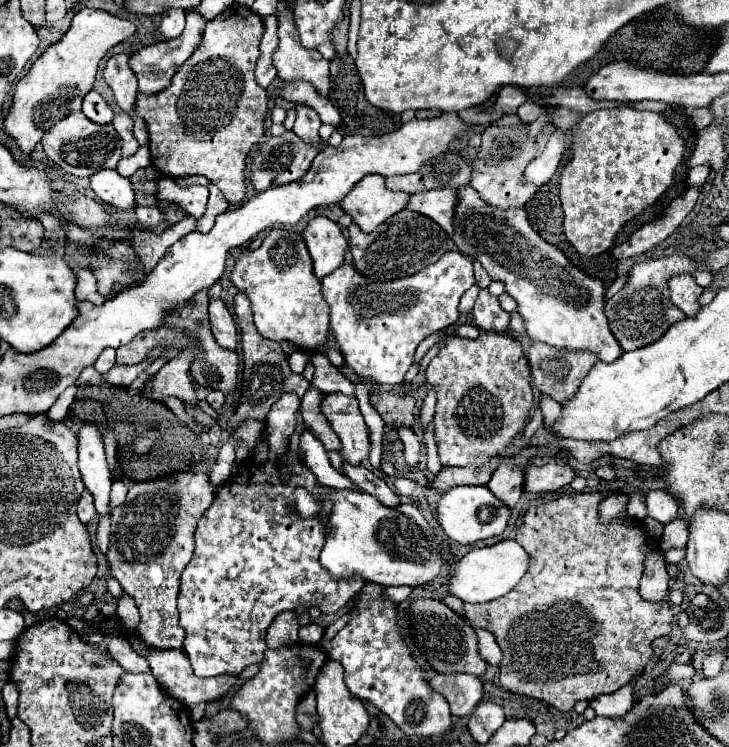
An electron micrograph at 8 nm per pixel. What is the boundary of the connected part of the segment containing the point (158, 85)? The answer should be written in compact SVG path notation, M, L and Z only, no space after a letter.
M188 13L186 15L186 29L180 37L176 39L170 39L170 41L162 41L162 43L156 43L156 45L150 45L150 47L144 47L140 49L138 53L134 53L130 57L130 67L132 71L136 73L138 77L138 93L156 93L160 91L162 87L168 87L170 83L170 77L172 73L186 61L186 57L192 55L192 51L200 45L202 41L202 33L206 29L206 19L200 17L198 13Z

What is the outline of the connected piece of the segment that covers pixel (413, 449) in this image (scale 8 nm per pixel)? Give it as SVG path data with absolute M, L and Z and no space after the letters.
M398 425L396 433L404 441L404 455L406 455L406 465L408 467L418 467L420 465L420 441L416 439L416 433L410 427Z

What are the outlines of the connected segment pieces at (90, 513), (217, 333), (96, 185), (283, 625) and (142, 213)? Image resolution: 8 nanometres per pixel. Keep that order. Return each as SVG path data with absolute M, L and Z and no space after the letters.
M84 491L82 497L80 497L80 501L78 501L78 517L80 517L80 521L86 525L86 523L90 523L96 515L98 515L98 513L96 513L96 509L94 509L92 495L90 495L88 491Z
M210 299L208 313L210 313L210 327L212 327L212 333L218 341L218 345L226 347L230 351L236 351L238 335L236 335L234 319L232 319L230 311L226 309L224 301L222 299Z
M100 169L90 177L90 187L102 203L108 203L116 209L134 207L134 189L130 179L122 177L116 169Z
M294 611L278 613L278 617L272 621L268 635L266 635L268 647L280 647L286 643L296 643L298 641L298 627L300 627L300 623L298 623Z
M138 207L138 209L136 209L136 215L138 215L138 221L140 221L144 227L164 225L164 221L166 221L162 209L144 209L144 207Z

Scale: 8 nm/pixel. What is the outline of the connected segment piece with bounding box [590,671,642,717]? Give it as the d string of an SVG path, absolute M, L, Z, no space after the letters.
M642 671L638 673L638 677L630 685L626 683L626 687L622 687L620 691L616 691L612 695L602 695L602 697L592 699L590 707L596 711L596 715L602 715L602 717L620 717L620 715L624 715L634 703L632 693L634 693L634 687L636 687L640 677L642 677Z

